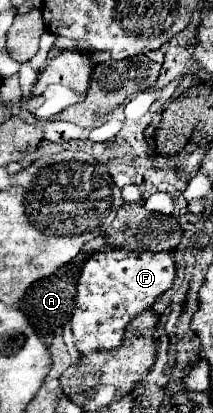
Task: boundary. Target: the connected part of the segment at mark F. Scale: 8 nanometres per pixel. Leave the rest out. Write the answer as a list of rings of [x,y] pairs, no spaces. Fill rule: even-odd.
[[[112,248],[94,252],[80,274],[72,310],[72,336],[80,354],[118,348],[126,326],[144,310],[152,308],[176,278],[176,262],[170,252],[134,252]]]

